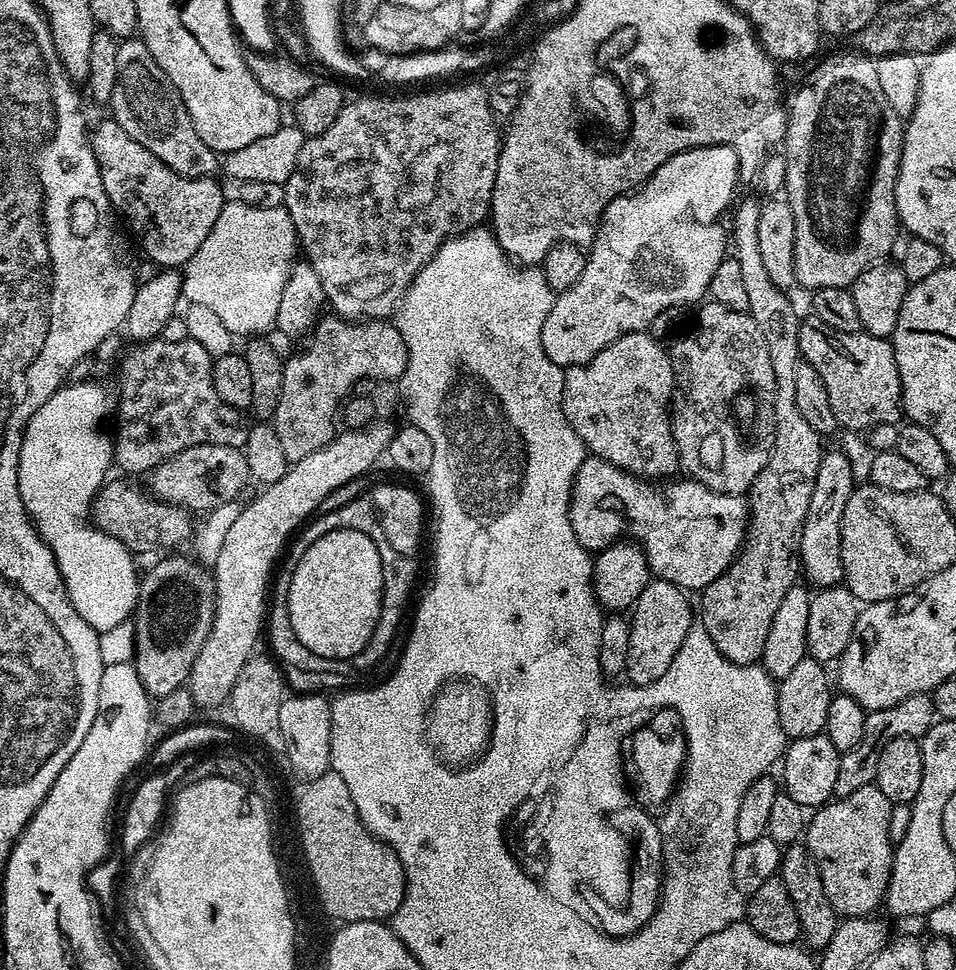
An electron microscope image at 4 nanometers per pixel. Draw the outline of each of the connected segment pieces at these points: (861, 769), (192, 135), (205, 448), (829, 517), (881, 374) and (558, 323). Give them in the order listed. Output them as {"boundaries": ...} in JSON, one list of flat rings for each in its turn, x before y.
{"boundaries":[[[923,692,914,694,889,708,868,712,866,731,862,733,862,742,858,742,858,746,854,746,854,750,843,753,838,762,838,779,834,782,836,796,849,796,854,794,854,790,862,790,862,786,875,781,878,770,878,754,882,754,882,746,886,746,886,742,903,736,923,738,937,719,931,695]],[[124,38,118,43,118,78,114,82,114,94,110,101,111,108,111,119,116,120,118,126,122,126,122,130,126,130,126,134,130,134,130,138,134,138,134,142,142,142,142,146,146,146,146,150,150,150,150,154,154,154,154,158,158,158,166,166,170,166,170,170,183,176,212,176,215,168,217,171,217,153,212,152,210,146,206,146,206,142,202,142,202,138,198,138,198,130,194,130,194,122,190,122,190,114,186,110,178,90,174,90,170,78,166,78,162,66,158,66,158,62,154,62,154,54,150,54,148,47,139,38]],[[217,444,190,446,169,456,147,473,146,480,149,484,147,487,157,500,177,504,179,508,187,508,192,514,207,514,226,502,236,500,239,492,250,484,247,459,243,451]],[[843,450,825,451,818,478,814,482,814,494,810,498,810,510,806,510,806,522,800,535,800,562,807,583,817,589,835,588,844,579,842,566,842,514,846,502,850,502,852,489,858,481,851,474,850,459]],[[808,318,800,326,800,355,818,370,830,394,830,407,841,429,869,430,879,424,896,424,902,416,900,395,902,382,898,378,898,362,894,362,891,339,859,331,842,334,830,330,821,320]],[[705,144,692,148,688,152,674,154,665,164,658,166,656,173,631,194,616,196,612,199,606,206,604,217,600,219,600,226,596,230,596,238,590,245,586,270,582,270,582,278,578,278,578,282,574,282,574,286,570,286,570,290,559,293,553,299,550,314,546,314,546,322,542,322,542,350,546,350,546,358,550,358,550,362,559,364,565,370,576,364,585,364,590,362,590,358,594,358,594,354,606,350,606,346,610,346,610,342,631,332,643,332,651,329,654,318,658,318,658,314,662,314,662,310,666,310,670,306,692,306,692,303,695,305,697,302,703,301,708,296,710,278,714,278,714,270,718,270,718,266,726,259,726,252,724,252,726,228,725,225,724,228,720,225,720,219,723,218,724,211,726,211,726,216,729,209,733,207,734,201,737,199,736,183,741,183,741,180,740,159,736,151,728,144]]]}

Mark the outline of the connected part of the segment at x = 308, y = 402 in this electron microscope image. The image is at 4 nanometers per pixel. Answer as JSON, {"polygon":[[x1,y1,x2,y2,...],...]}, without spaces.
{"polygon":[[328,314,323,318,317,320,316,325,310,332,310,339,308,345,305,346,301,352,296,352,291,357,290,355,284,361,284,373,282,374,282,394,280,401,276,407,276,415,274,417,274,427,278,440,282,444,282,451,285,458,289,462,295,462,306,458,306,454,314,454,314,450,318,450,322,446,326,446,332,441,333,436,337,435,338,427,336,428,336,420,338,424,338,413,341,411,342,405,349,399,352,387,360,378,372,378,379,382,385,380,392,380,392,382,399,381,403,376,406,366,408,365,408,351,406,350,406,342,402,342,402,334,397,330,395,323,389,322,387,319,382,320,366,320,363,322,353,322,345,320,335,314]]}

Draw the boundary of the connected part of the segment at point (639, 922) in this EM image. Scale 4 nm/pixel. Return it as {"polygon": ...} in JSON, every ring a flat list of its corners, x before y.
{"polygon":[[630,812,630,814,620,814,616,816,616,822,622,824,626,828,626,834,638,834,640,838,640,852,638,852,638,868,636,868,636,878,634,878,634,890,632,890,632,900,626,912,616,912,616,910,604,910,602,918,606,928,602,926,602,930,598,930,598,926,590,928,596,936,602,936,610,942,624,942,630,940,638,934,642,934,652,922,654,918,660,914,664,900,654,900,656,898,656,886,658,886,658,872,662,874,664,870,664,898,666,898,666,890,668,890,668,854,666,854,666,834,664,834,664,824,650,824,642,814,638,812]]}

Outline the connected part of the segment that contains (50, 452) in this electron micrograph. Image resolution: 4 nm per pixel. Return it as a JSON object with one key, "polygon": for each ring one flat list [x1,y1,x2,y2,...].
{"polygon":[[68,382,65,383,53,396,46,402,42,402,42,406,34,414,34,418,30,418,30,422,24,431,22,438,22,446,20,447,20,457,18,458,18,490,20,497,24,503,24,511,28,513,33,524,36,525,37,532,41,538,48,543,48,549,54,554,54,558,58,562,58,570,64,579,64,585,68,591,68,600,74,606,74,610,78,610,78,614,82,614,82,618,98,633,109,632,114,626,125,623,135,613,136,598,140,595,140,580,138,572,136,576,136,564,133,553,128,551,128,547,122,542,118,542,118,538,114,538,110,534,106,534,102,529,96,527,89,520,89,513,92,510,92,501,96,499,100,489,104,487,109,479,108,467,111,469,114,464,114,440,111,435,104,433,104,419,114,412,114,396,107,392,100,384,92,384,93,382]]}

